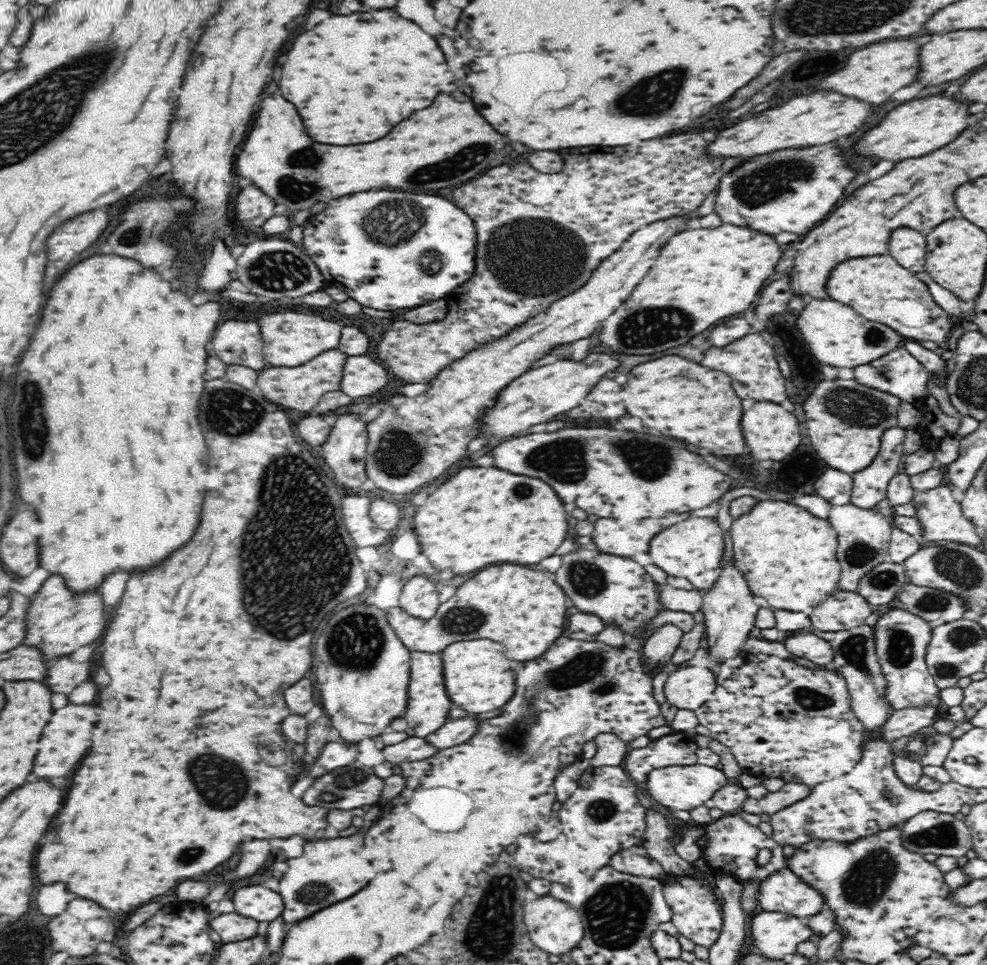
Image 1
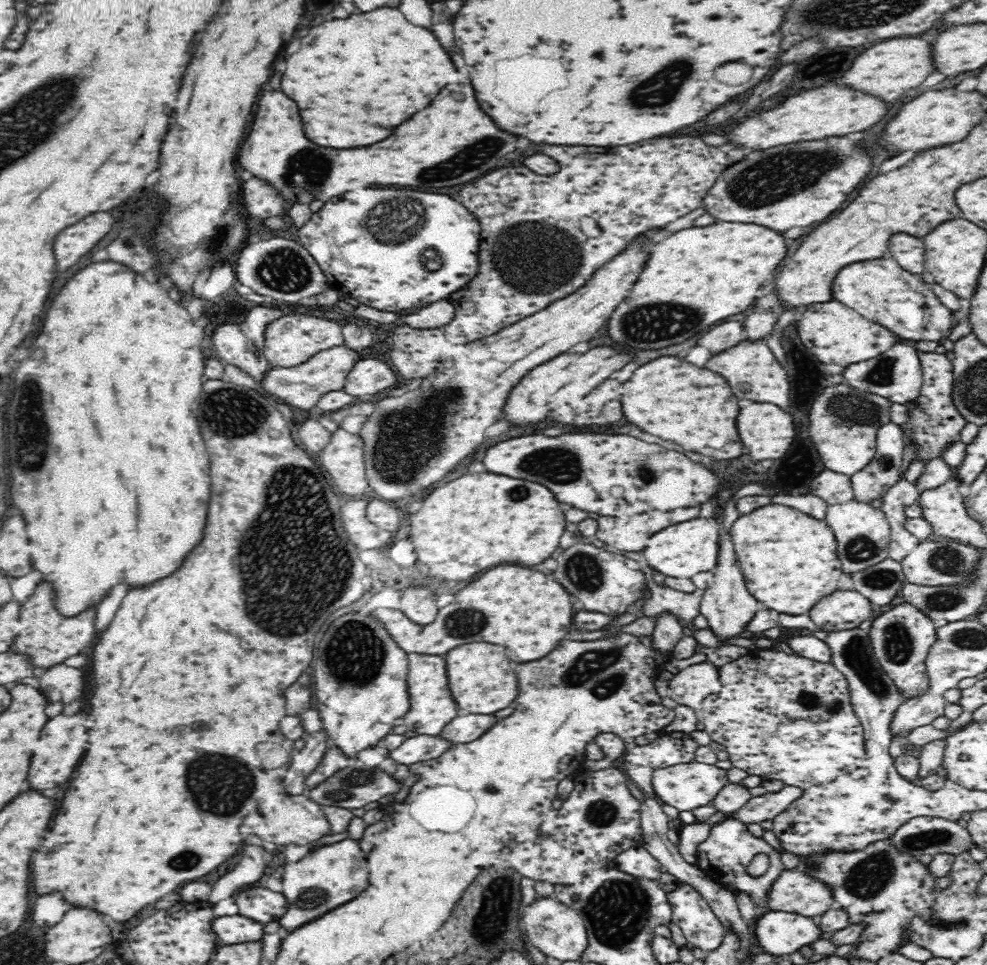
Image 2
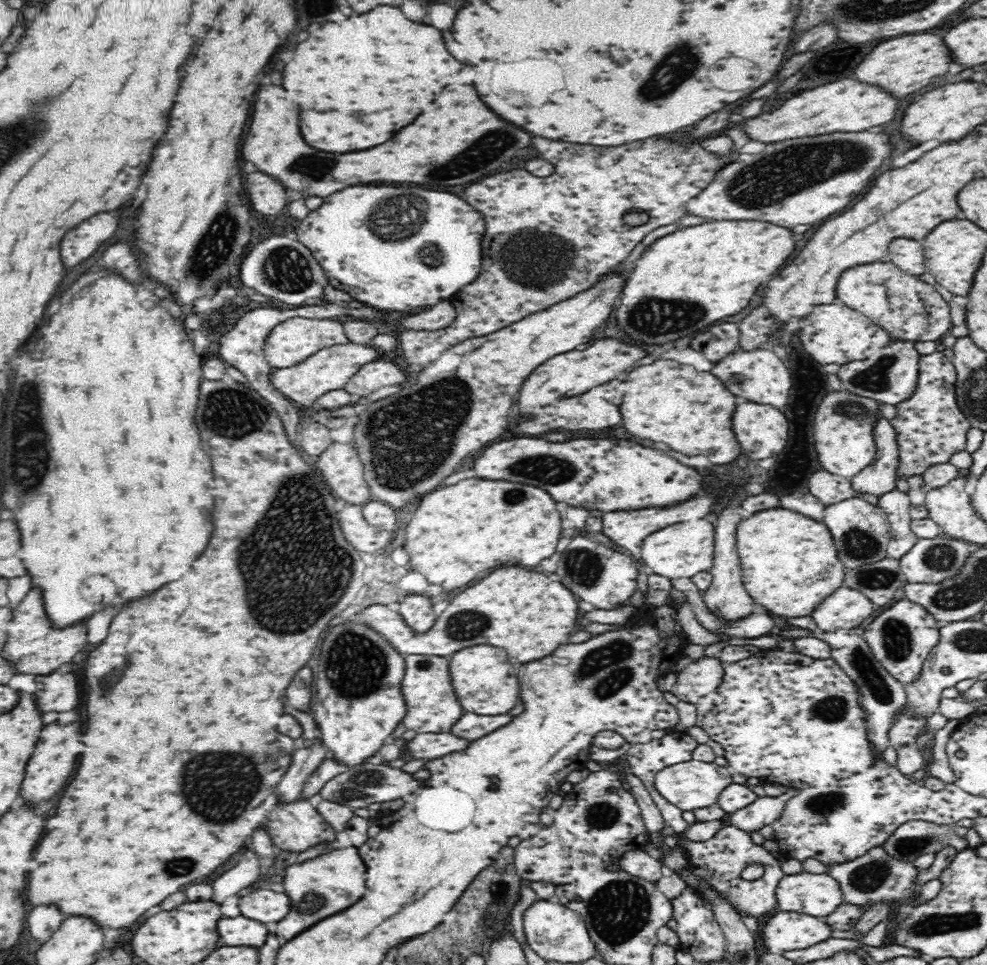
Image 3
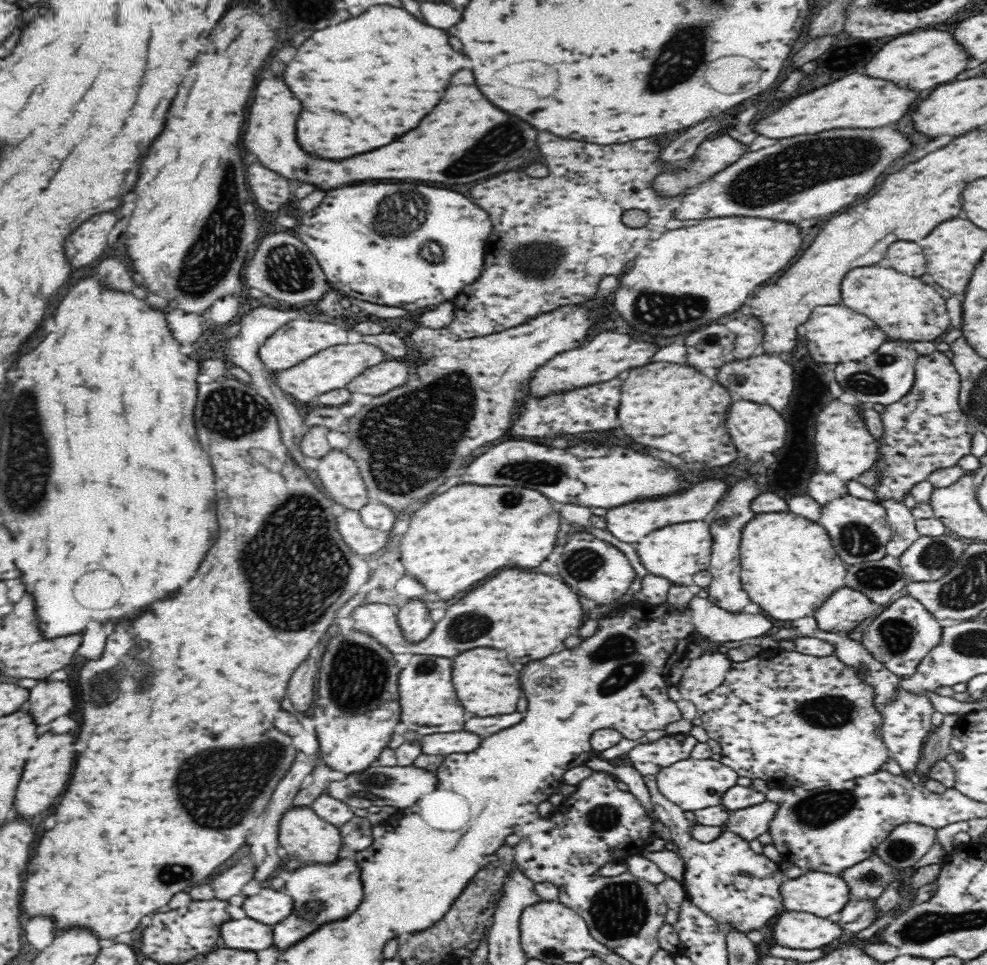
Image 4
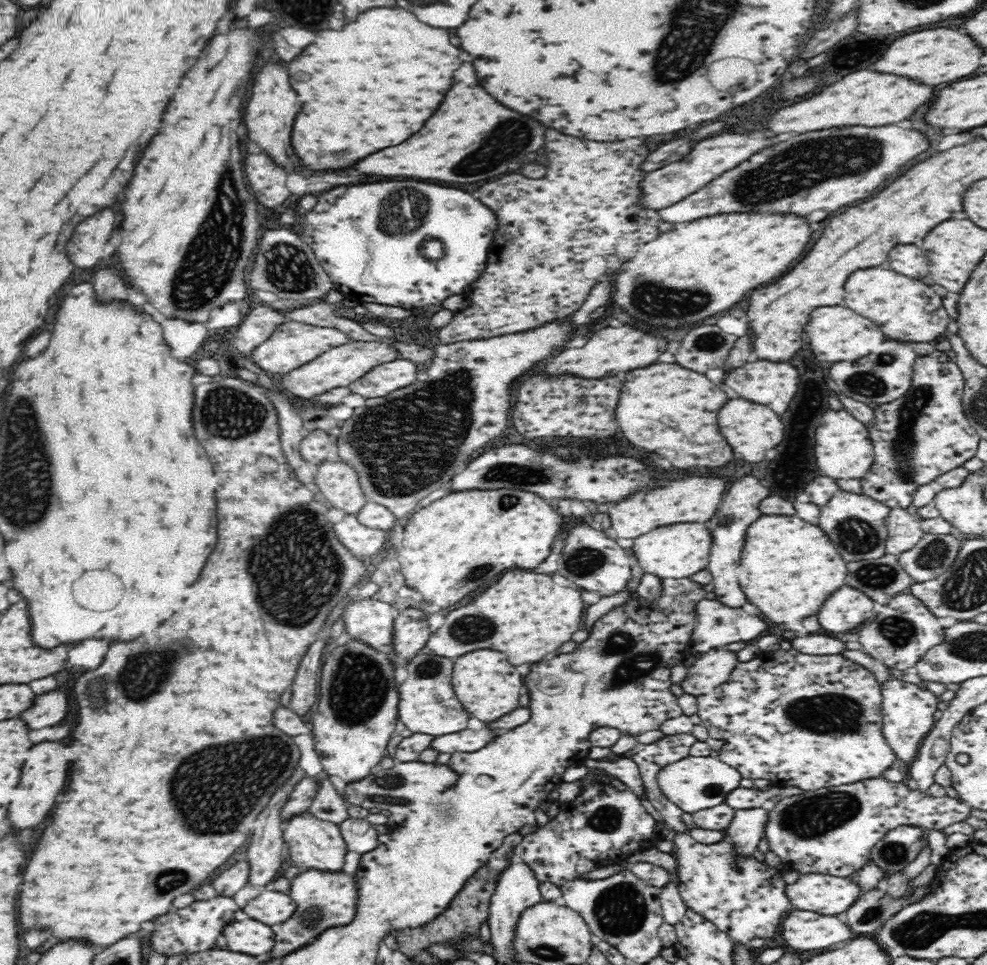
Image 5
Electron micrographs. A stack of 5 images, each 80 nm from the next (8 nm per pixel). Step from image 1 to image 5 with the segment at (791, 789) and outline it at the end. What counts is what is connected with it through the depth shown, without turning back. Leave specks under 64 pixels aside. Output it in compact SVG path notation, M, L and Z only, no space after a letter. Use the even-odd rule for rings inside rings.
M764 808L735 810L733 822L728 824L724 833L728 836L728 841L736 845L740 855L748 857L756 850L765 835L768 816L770 816L770 811Z

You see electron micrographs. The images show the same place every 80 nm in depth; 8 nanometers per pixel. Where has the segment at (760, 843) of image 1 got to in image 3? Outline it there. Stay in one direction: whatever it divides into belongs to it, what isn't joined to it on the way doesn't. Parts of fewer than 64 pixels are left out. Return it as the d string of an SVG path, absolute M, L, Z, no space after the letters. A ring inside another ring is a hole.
M726 822L711 840L704 843L694 842L689 845L680 845L679 848L686 854L693 874L701 876L710 886L725 896L741 916L767 917L778 910L774 892L784 876L782 867L780 867L781 860L766 850L763 844L755 844L750 833L743 828L736 828L733 824ZM754 862L764 864L763 877L757 880L746 880L740 877L740 872Z

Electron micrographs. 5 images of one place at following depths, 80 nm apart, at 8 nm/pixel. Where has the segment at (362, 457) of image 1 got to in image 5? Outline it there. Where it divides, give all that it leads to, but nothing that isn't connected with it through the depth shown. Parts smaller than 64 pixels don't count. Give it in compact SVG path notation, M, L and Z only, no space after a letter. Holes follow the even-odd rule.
M342 459L324 460L315 469L315 489L322 492L327 503L357 515L367 503L356 470Z

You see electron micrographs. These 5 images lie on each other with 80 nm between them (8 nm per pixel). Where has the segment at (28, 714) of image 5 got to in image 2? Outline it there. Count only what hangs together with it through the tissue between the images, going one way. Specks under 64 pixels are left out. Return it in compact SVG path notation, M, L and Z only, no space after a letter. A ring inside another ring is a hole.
M63 662L54 664L43 671L39 671L38 684L44 692L48 702L70 702L74 696L84 692L84 670L82 667L72 667Z

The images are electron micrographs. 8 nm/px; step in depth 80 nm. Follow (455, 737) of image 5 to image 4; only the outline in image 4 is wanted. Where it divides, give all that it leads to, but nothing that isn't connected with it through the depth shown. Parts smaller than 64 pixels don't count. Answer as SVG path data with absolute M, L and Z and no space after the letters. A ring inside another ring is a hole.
M468 731L421 735L418 739L420 753L432 759L456 752L472 752L480 746L480 742L481 736Z

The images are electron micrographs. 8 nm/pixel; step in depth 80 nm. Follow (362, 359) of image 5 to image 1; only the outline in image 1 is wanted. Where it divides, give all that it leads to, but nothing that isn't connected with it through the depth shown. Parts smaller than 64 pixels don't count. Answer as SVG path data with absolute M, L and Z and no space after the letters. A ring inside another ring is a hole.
M330 349L315 356L307 364L298 367L267 367L259 371L257 386L268 401L282 409L291 408L298 412L310 412L327 392L340 391L342 369L347 356L340 349Z

